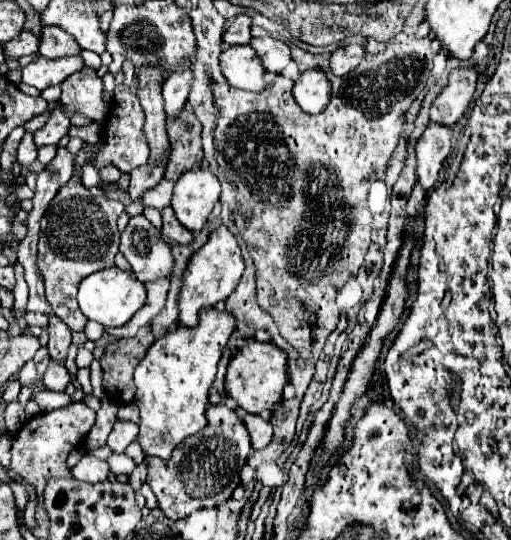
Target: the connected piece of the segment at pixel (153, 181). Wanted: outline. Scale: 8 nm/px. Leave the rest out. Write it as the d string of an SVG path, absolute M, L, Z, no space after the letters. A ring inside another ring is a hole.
M149 161L145 163L145 167L135 167L131 171L131 185L129 185L131 199L143 203L145 191L157 187L163 175L165 175L165 167L153 167L153 163Z

